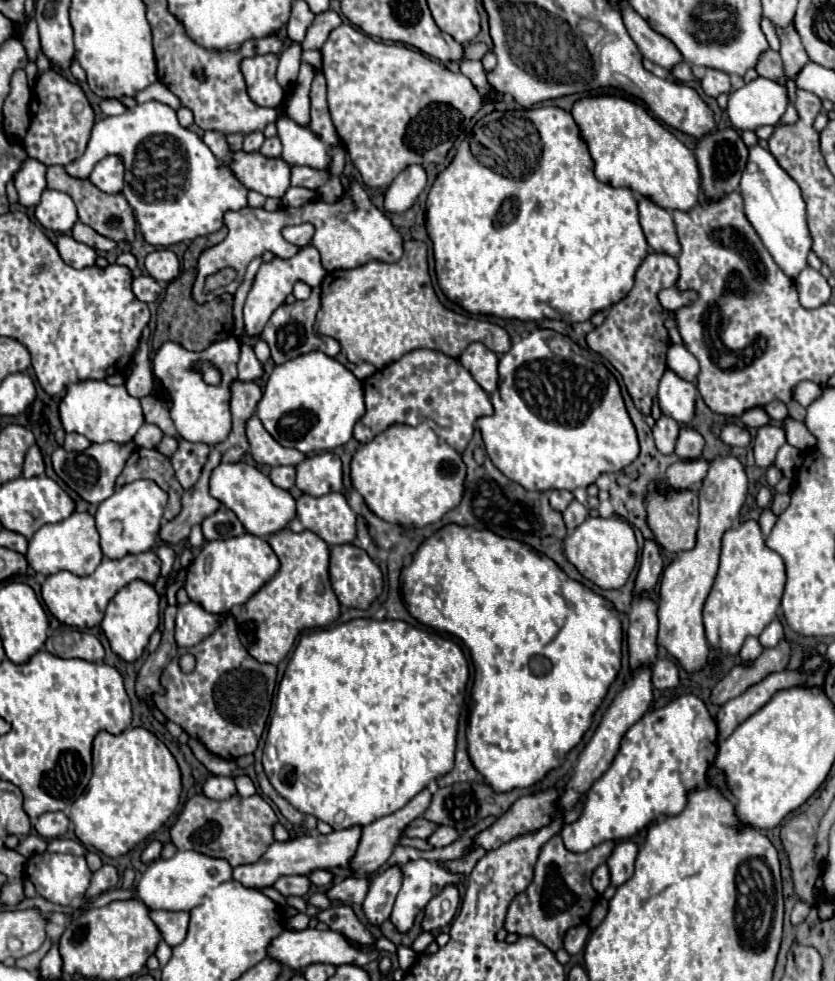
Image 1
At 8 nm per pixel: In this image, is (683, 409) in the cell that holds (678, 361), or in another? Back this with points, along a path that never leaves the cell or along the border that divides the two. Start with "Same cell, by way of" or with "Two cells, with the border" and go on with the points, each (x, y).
Two cells, with the border (667, 367), (674, 370), (674, 372), (676, 372), (678, 376), (684, 378), (684, 380), (694, 382)

